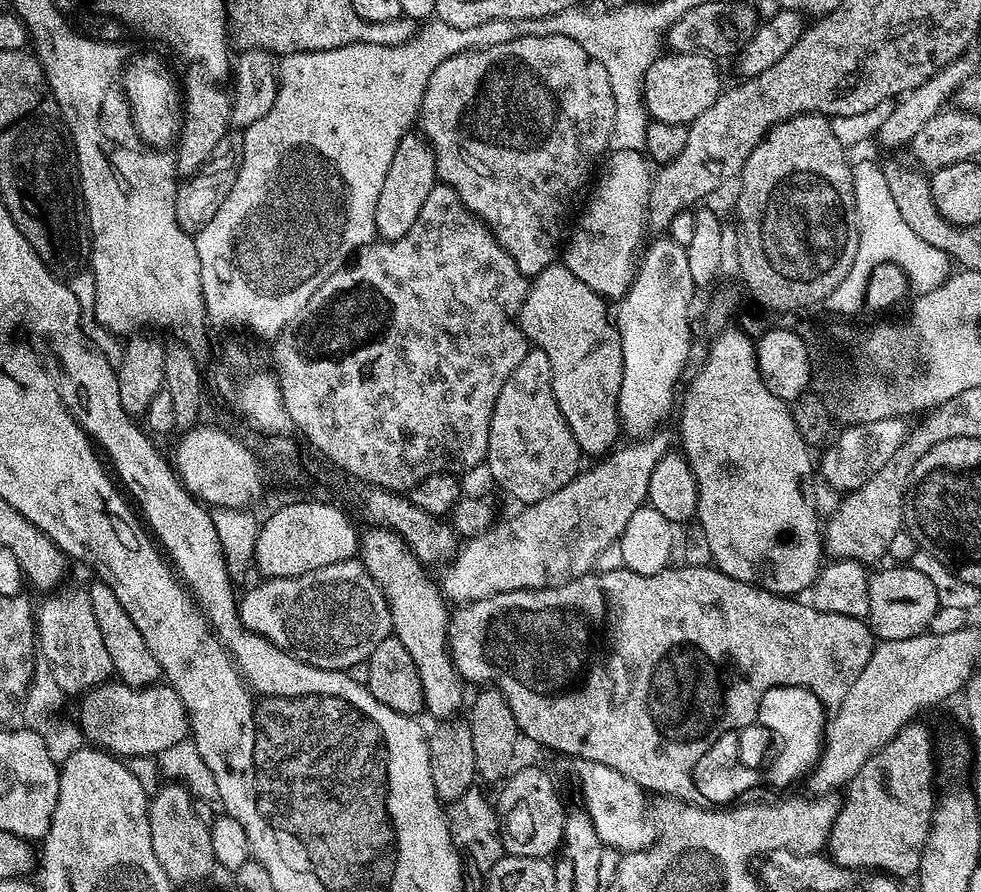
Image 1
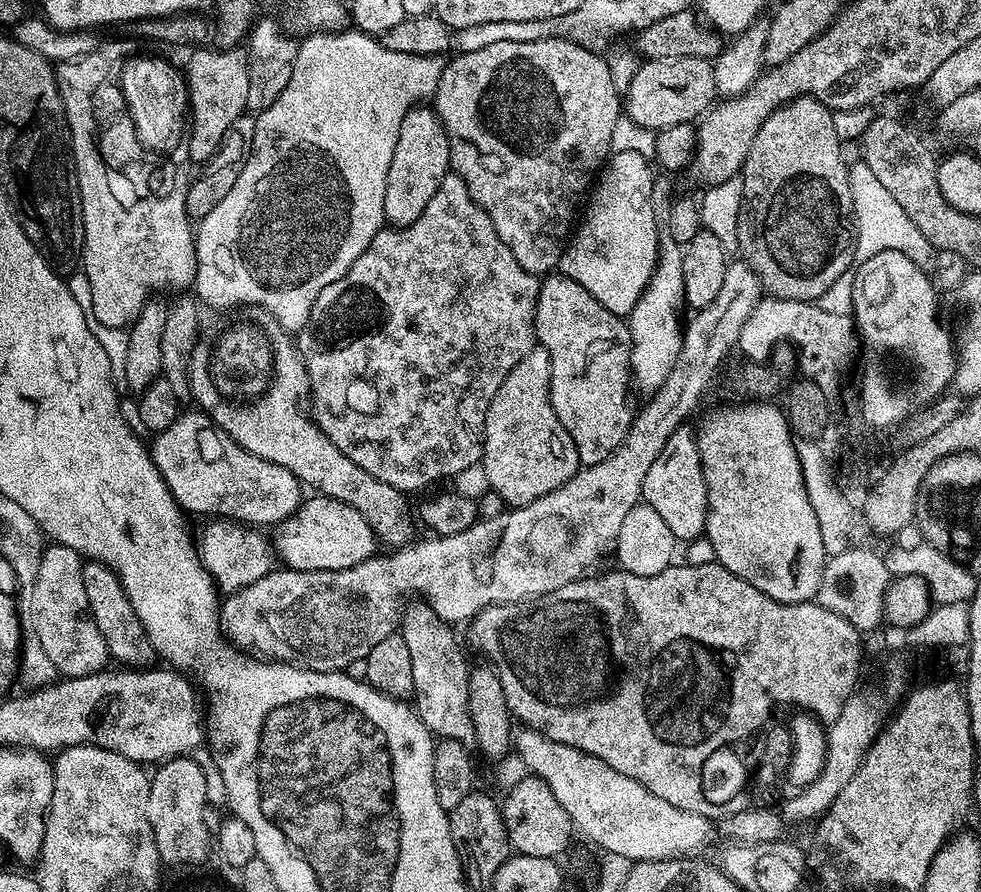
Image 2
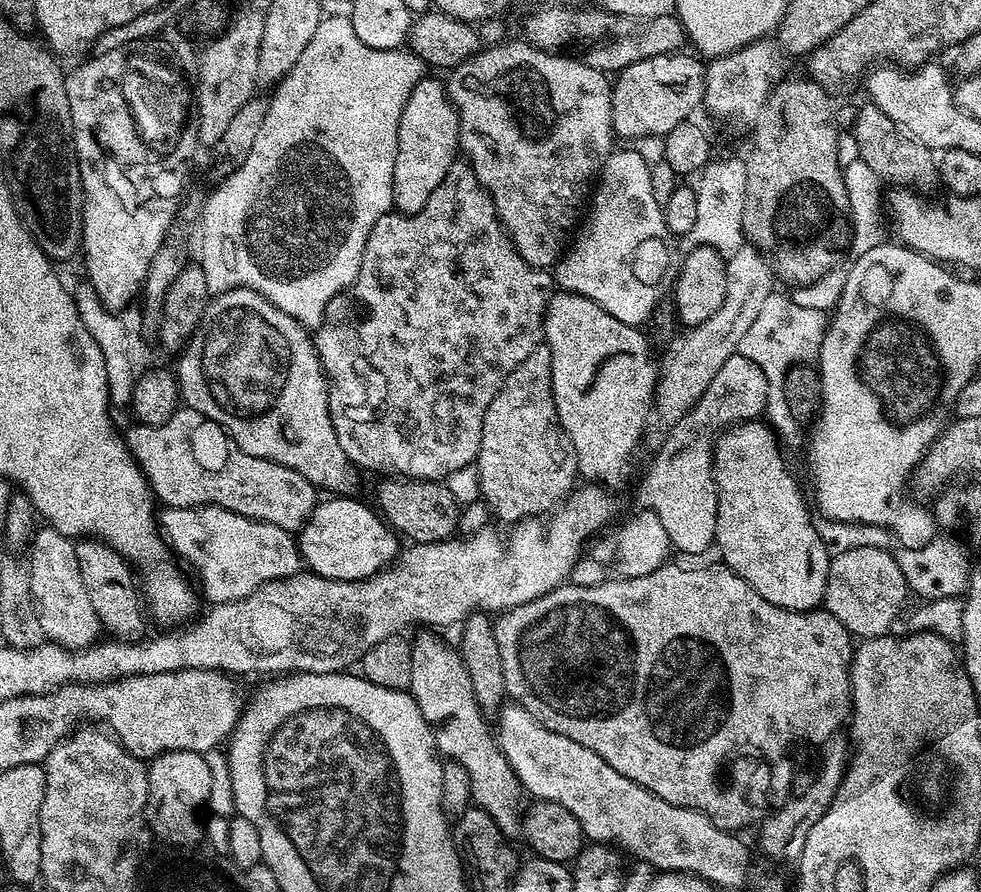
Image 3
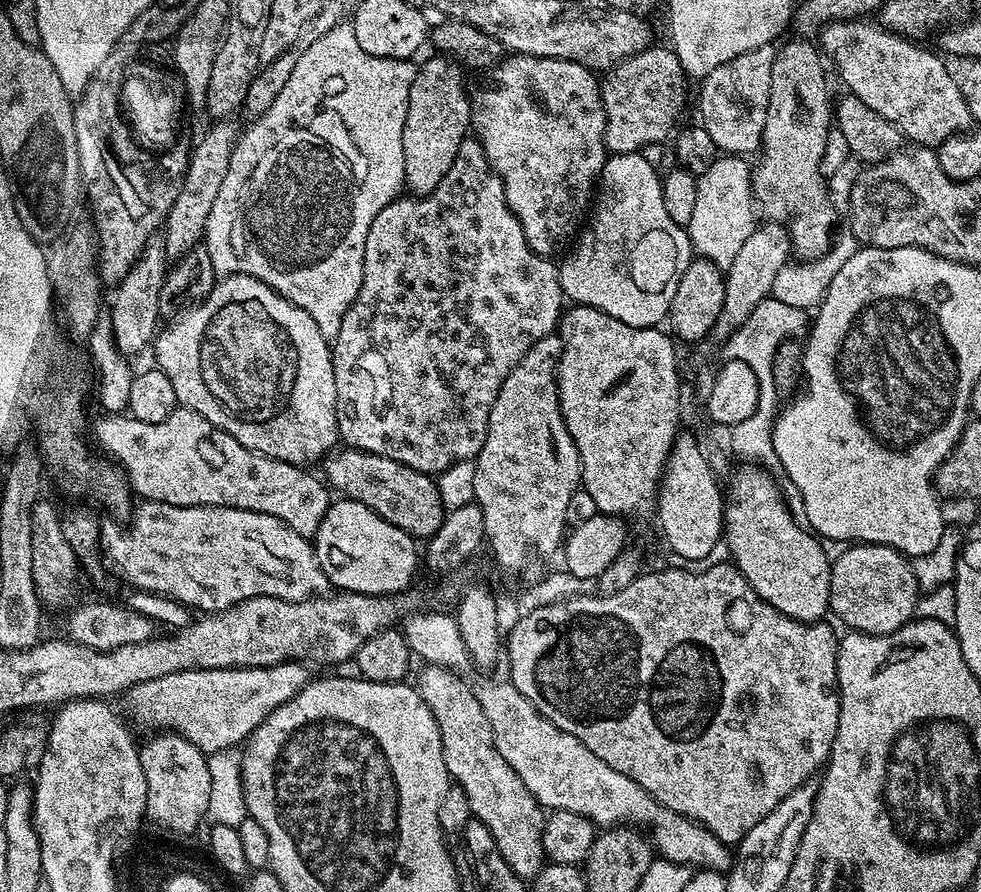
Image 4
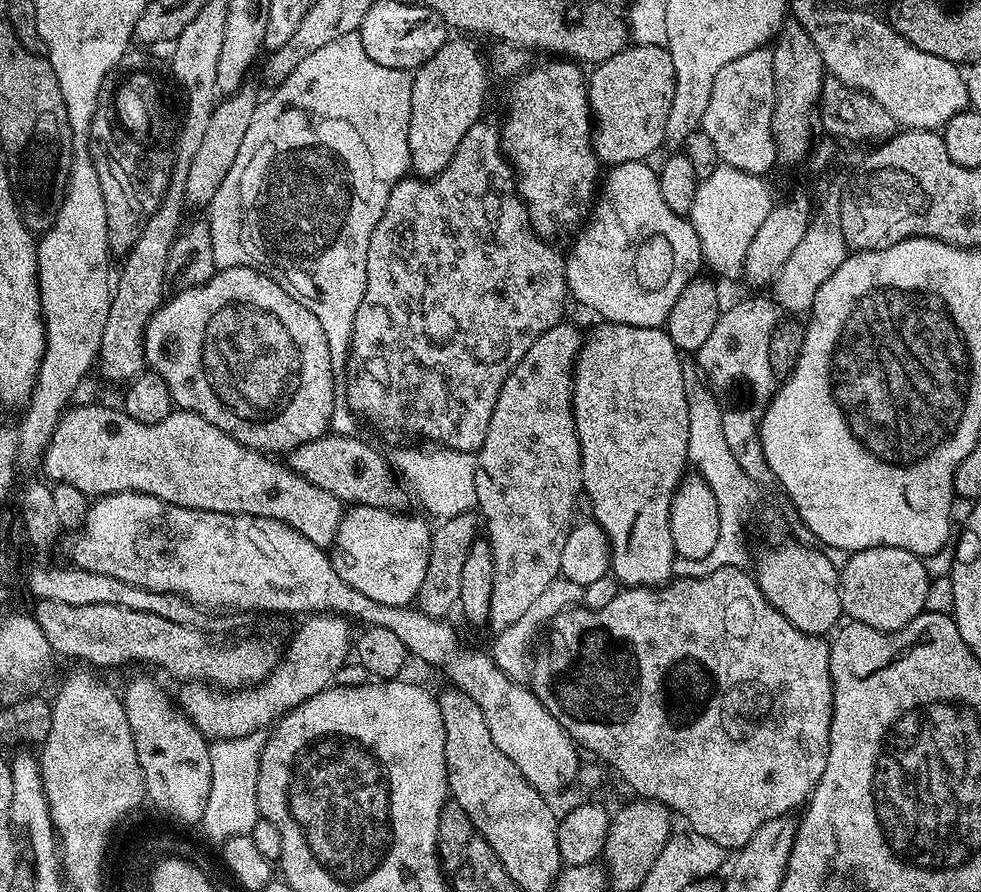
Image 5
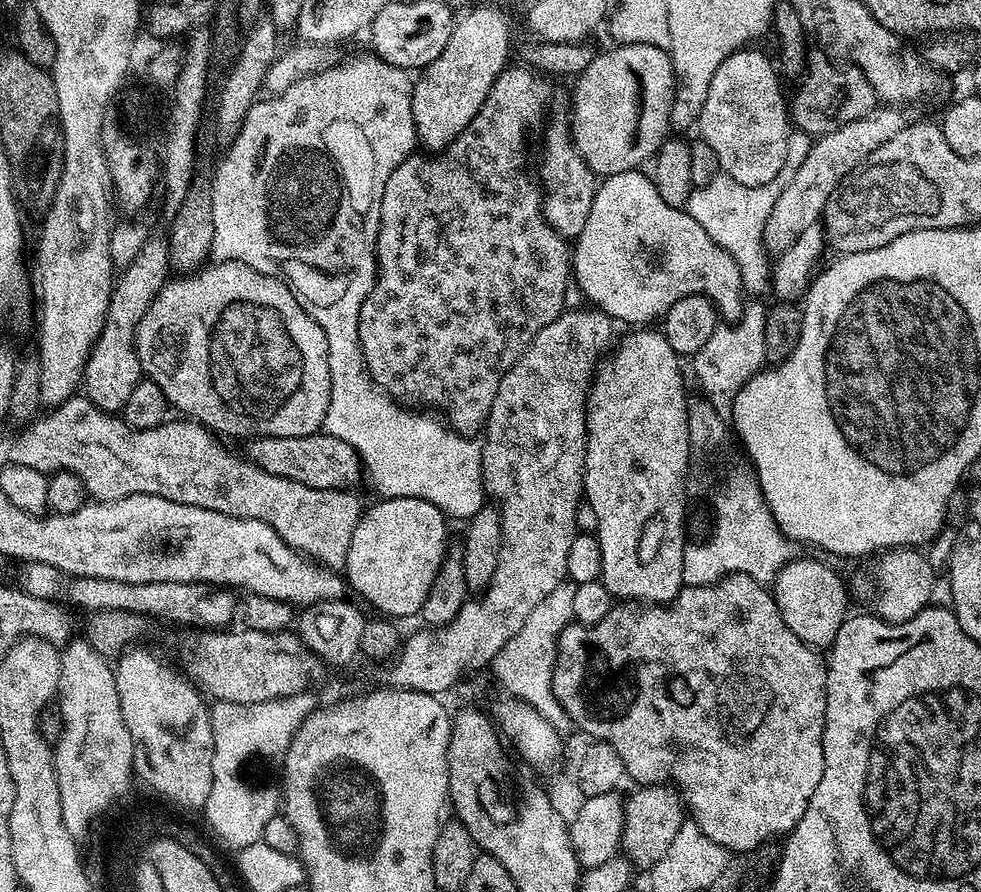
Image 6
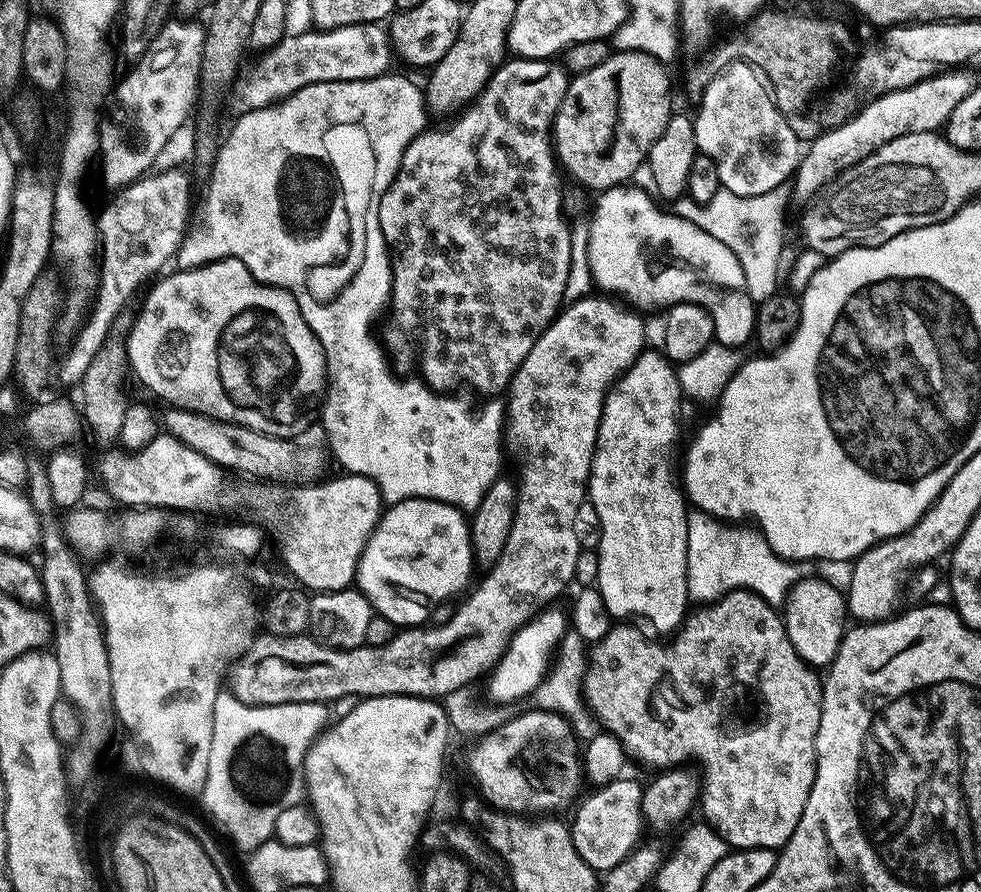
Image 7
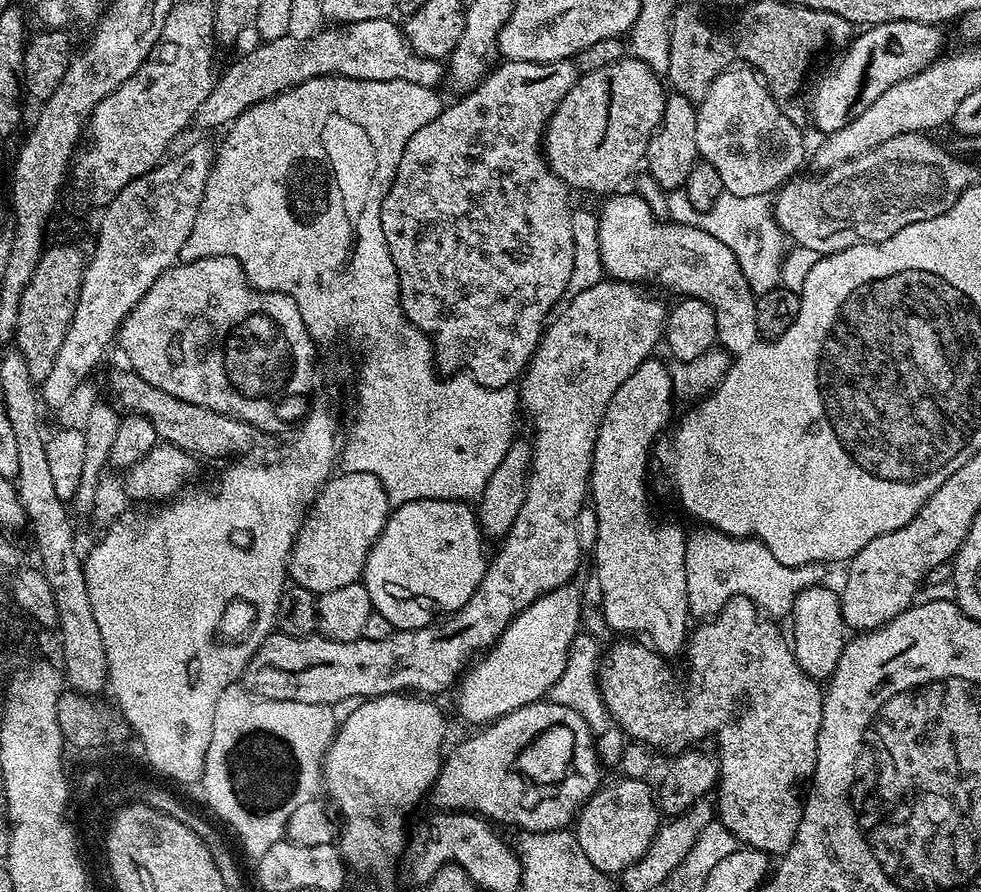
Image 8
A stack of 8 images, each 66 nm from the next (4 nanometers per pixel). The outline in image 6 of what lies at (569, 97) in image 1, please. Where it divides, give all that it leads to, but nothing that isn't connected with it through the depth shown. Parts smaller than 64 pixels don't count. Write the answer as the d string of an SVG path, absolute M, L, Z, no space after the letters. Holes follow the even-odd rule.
M550 120L544 132L544 165L540 168L539 176L544 197L544 217L559 236L572 242L578 234L582 234L582 226L586 226L586 218L590 218L590 206L594 206L598 177L578 154L572 141L569 121Z

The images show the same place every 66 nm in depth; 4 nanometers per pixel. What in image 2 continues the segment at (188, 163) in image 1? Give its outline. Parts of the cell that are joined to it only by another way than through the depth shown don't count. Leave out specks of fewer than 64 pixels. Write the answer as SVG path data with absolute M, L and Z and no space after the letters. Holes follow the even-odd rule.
M200 46L191 54L186 69L188 86L188 106L190 109L190 131L186 136L186 146L199 162L207 162L218 150L222 134L226 134L234 118L245 115L247 94L249 93L249 71L247 54L243 47L221 47L218 52L211 46Z

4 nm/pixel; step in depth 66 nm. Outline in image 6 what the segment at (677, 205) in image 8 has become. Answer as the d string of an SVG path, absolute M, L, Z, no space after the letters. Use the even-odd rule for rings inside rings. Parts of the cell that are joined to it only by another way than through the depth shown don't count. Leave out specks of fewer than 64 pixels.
M795 129L788 138L786 160L770 182L758 187L744 186L730 175L721 172L706 186L693 189L688 199L686 211L706 230L706 234L710 235L711 240L719 248L726 250L734 258L742 274L744 291L751 297L760 298L760 295L764 292L766 294L771 287L771 263L766 262L768 254L764 251L766 221L770 218L779 195L787 191L787 187L795 179L813 143L813 137L800 129Z

